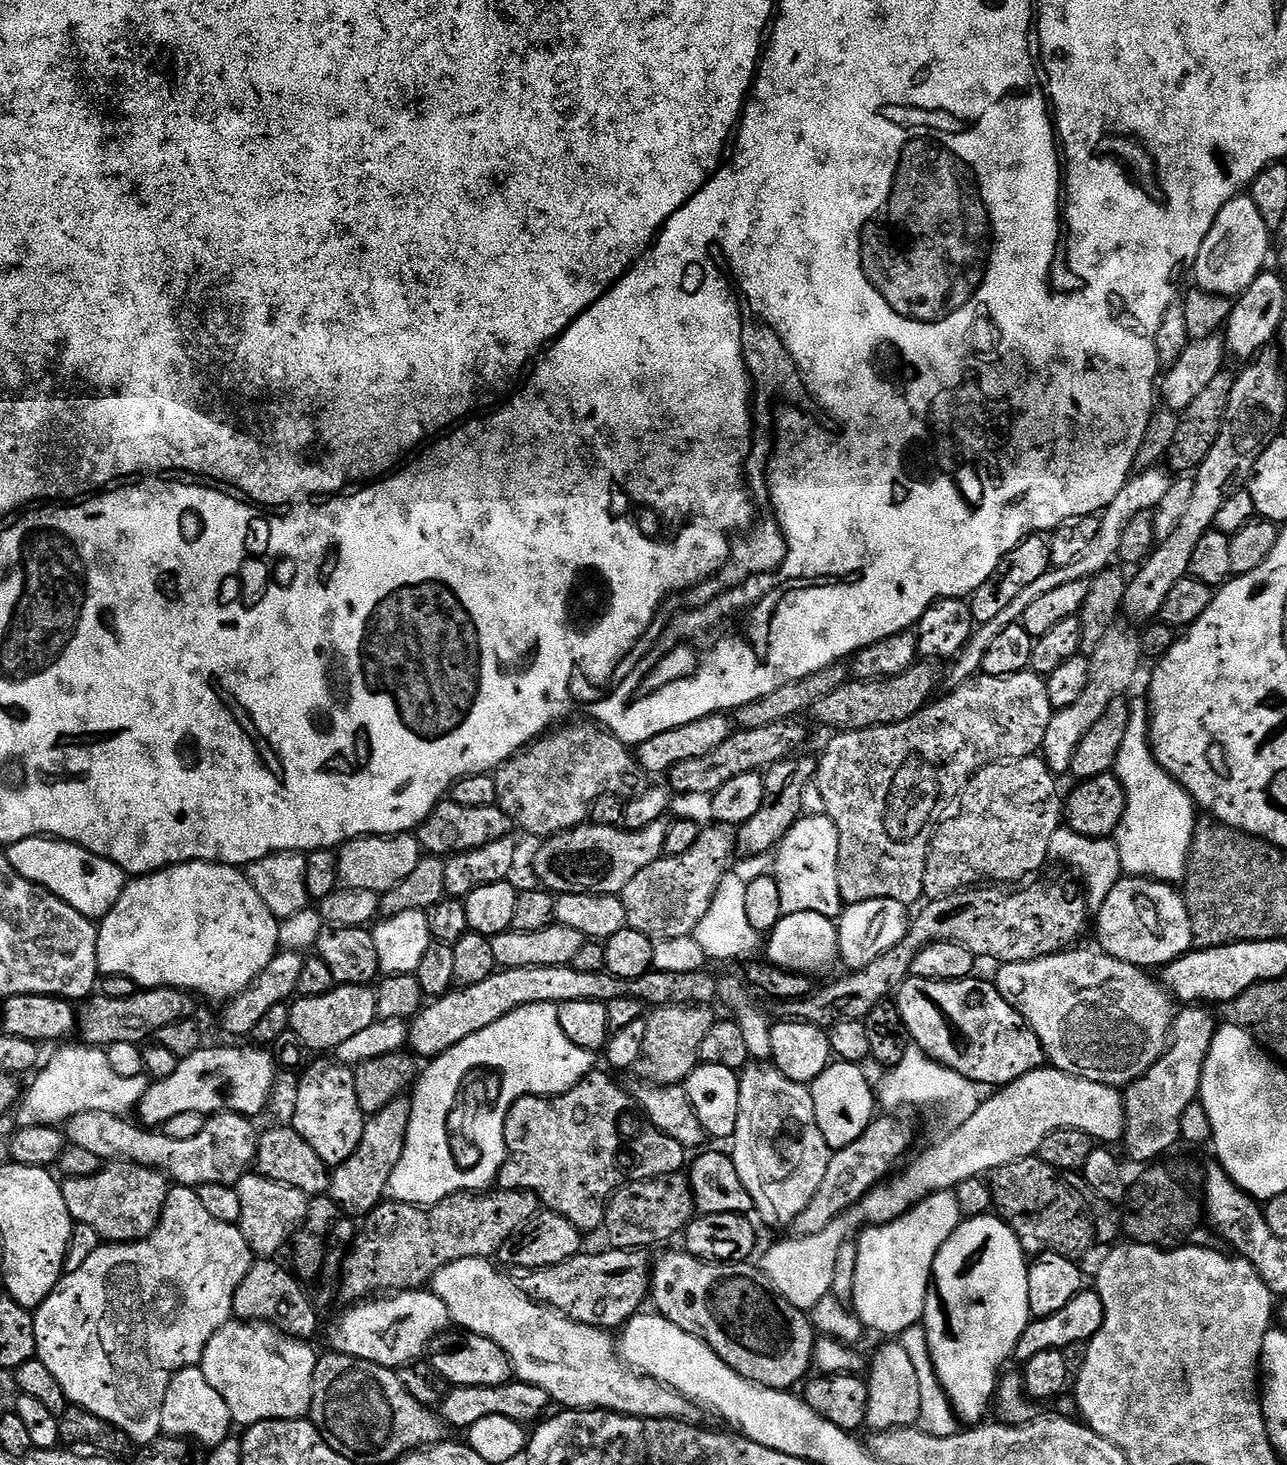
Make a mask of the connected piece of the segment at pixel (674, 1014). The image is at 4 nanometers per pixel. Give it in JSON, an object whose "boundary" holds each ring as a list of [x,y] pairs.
{"boundary":[[[671,1004],[665,1008],[657,1008],[647,1017],[646,1039],[642,1045],[642,1054],[638,1065],[641,1081],[647,1082],[652,1086],[661,1084],[679,1084],[683,1085],[687,1081],[688,1075],[696,1069],[700,1063],[700,1051],[702,1050],[702,1041],[706,1034],[710,1034],[710,1026],[717,1022],[717,1013],[712,1013],[713,1009],[708,1006],[689,1006],[686,1004]]]}

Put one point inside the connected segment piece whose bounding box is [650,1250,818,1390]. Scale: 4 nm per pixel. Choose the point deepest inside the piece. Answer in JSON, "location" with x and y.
{"location":[765,1340]}

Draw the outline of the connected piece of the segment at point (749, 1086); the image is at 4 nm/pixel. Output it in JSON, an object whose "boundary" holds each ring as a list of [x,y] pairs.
{"boundary":[[[760,1062],[743,1069],[739,1077],[738,1126],[730,1137],[730,1155],[738,1170],[738,1178],[742,1178],[742,1186],[746,1186],[746,1194],[750,1194],[755,1215],[760,1215],[776,1228],[783,1224],[795,1225],[798,1214],[802,1214],[802,1210],[810,1206],[810,1198],[818,1194],[818,1186],[822,1186],[822,1178],[826,1178],[826,1166],[830,1166],[834,1151],[826,1138],[822,1138],[822,1130],[818,1130],[818,1114],[814,1114],[811,1087],[790,1082],[790,1078],[774,1066]]]}

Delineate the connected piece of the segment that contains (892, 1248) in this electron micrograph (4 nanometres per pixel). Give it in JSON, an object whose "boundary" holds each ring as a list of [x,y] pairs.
{"boundary":[[[955,1191],[936,1192],[918,1202],[906,1214],[902,1214],[889,1224],[874,1224],[865,1227],[856,1240],[858,1262],[854,1277],[854,1294],[850,1307],[862,1321],[869,1333],[881,1332],[884,1338],[896,1338],[910,1326],[921,1323],[930,1303],[930,1285],[932,1284],[932,1267],[938,1250],[954,1234],[962,1217],[956,1201]]]}

